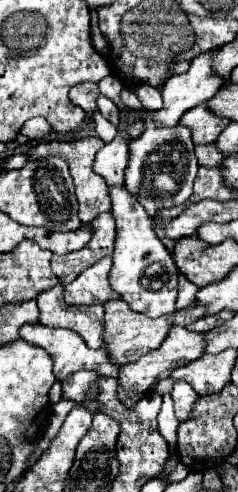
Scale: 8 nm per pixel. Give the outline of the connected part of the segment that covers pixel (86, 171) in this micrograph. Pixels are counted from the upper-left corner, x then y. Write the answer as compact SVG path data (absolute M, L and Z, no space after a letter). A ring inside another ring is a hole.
M81 138L81 140L73 140L73 142L53 140L53 142L39 142L37 146L33 146L27 152L27 160L45 158L45 156L59 156L59 158L67 160L73 182L75 182L75 194L77 194L77 200L79 200L79 218L81 218L81 222L93 222L95 216L111 210L111 198L107 194L109 186L103 182L101 176L97 176L93 172L93 160L95 160L95 154L101 146L103 146L101 138Z

